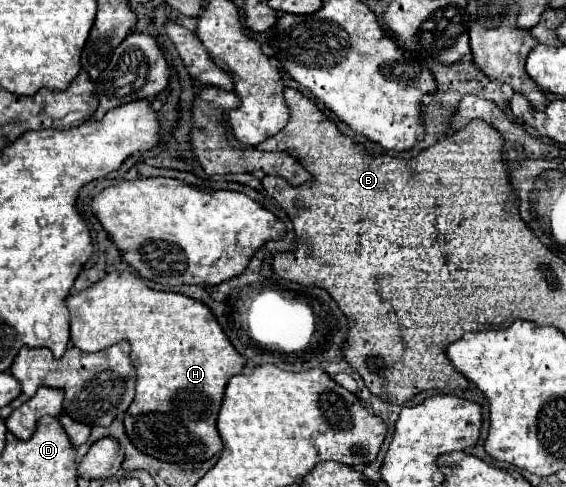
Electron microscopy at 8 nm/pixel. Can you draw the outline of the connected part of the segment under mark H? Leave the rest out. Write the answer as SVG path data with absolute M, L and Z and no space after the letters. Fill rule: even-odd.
M109 272L103 280L95 282L83 292L69 294L67 310L71 314L71 344L81 352L99 352L121 340L131 344L131 362L137 364L137 394L123 424L129 440L141 452L163 462L205 462L221 452L221 438L217 434L217 410L231 376L239 374L245 358L231 346L213 312L199 300L175 292L157 292L143 284L131 272Z

